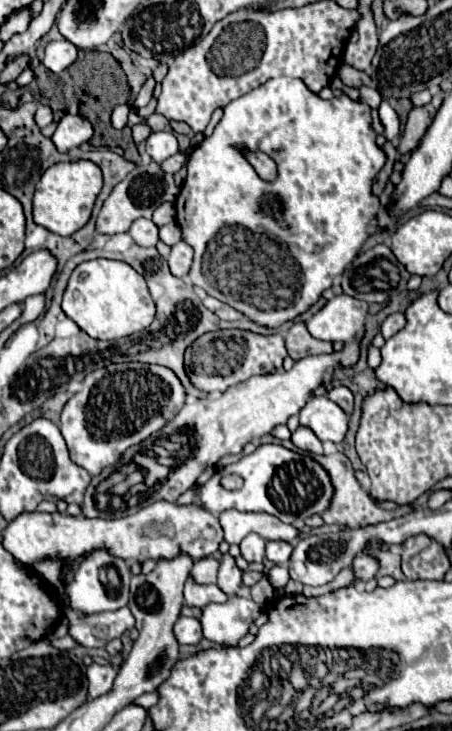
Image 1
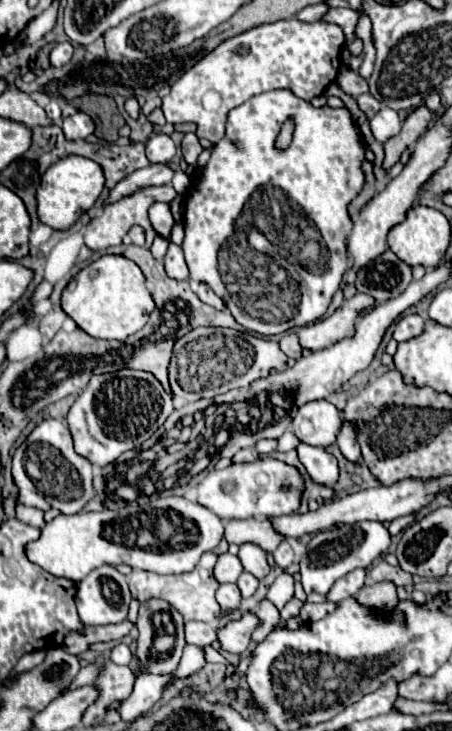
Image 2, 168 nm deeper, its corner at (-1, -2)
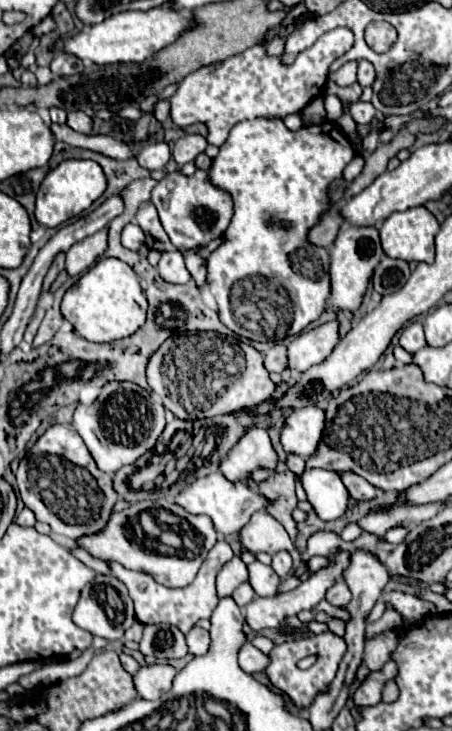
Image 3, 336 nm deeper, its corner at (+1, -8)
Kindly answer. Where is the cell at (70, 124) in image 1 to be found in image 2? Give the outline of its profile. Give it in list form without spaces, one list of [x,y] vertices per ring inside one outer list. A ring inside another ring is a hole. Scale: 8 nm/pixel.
[[[76,112],[68,118],[64,118],[62,132],[64,132],[66,140],[86,140],[90,134],[94,134],[94,122],[88,114]]]

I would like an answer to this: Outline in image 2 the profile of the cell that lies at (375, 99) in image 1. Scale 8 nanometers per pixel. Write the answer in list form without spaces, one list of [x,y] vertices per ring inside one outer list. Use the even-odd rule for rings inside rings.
[[[362,94],[362,96],[358,96],[356,102],[358,102],[360,110],[362,110],[368,118],[372,118],[372,116],[382,108],[382,104],[380,104],[374,96],[370,96],[370,94]]]

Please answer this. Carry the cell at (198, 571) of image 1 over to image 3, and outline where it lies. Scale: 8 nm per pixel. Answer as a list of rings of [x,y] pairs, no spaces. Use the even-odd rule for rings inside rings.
[[[240,556],[232,558],[232,562],[224,564],[218,578],[216,578],[216,590],[218,590],[218,598],[226,598],[232,596],[232,592],[236,590],[236,586],[240,586],[242,582],[248,580],[248,568],[246,564],[240,560]]]

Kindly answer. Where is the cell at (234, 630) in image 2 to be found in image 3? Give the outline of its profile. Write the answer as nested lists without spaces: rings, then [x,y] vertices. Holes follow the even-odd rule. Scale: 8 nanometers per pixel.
[[[250,642],[240,650],[238,654],[238,664],[244,672],[248,674],[256,674],[256,672],[264,672],[266,666],[270,664],[270,658],[268,654],[260,652],[258,648],[254,648]]]

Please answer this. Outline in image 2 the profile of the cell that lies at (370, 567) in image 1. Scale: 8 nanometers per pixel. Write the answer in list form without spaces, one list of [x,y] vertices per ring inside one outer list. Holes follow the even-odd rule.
[[[356,568],[350,574],[346,574],[344,578],[340,578],[332,590],[326,594],[328,602],[340,602],[346,596],[356,596],[356,592],[364,586],[366,582],[366,570],[364,568]]]

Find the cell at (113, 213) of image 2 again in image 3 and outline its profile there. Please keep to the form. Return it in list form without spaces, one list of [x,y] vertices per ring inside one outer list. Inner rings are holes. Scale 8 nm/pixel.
[[[100,230],[76,244],[66,252],[66,272],[68,276],[76,276],[86,272],[98,256],[102,256],[108,248],[108,230]]]

